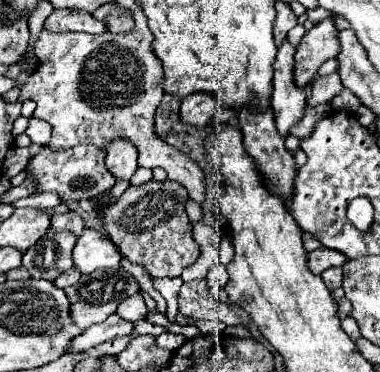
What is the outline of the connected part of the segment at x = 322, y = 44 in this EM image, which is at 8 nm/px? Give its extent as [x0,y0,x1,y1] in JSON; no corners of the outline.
[295,17,341,89]

